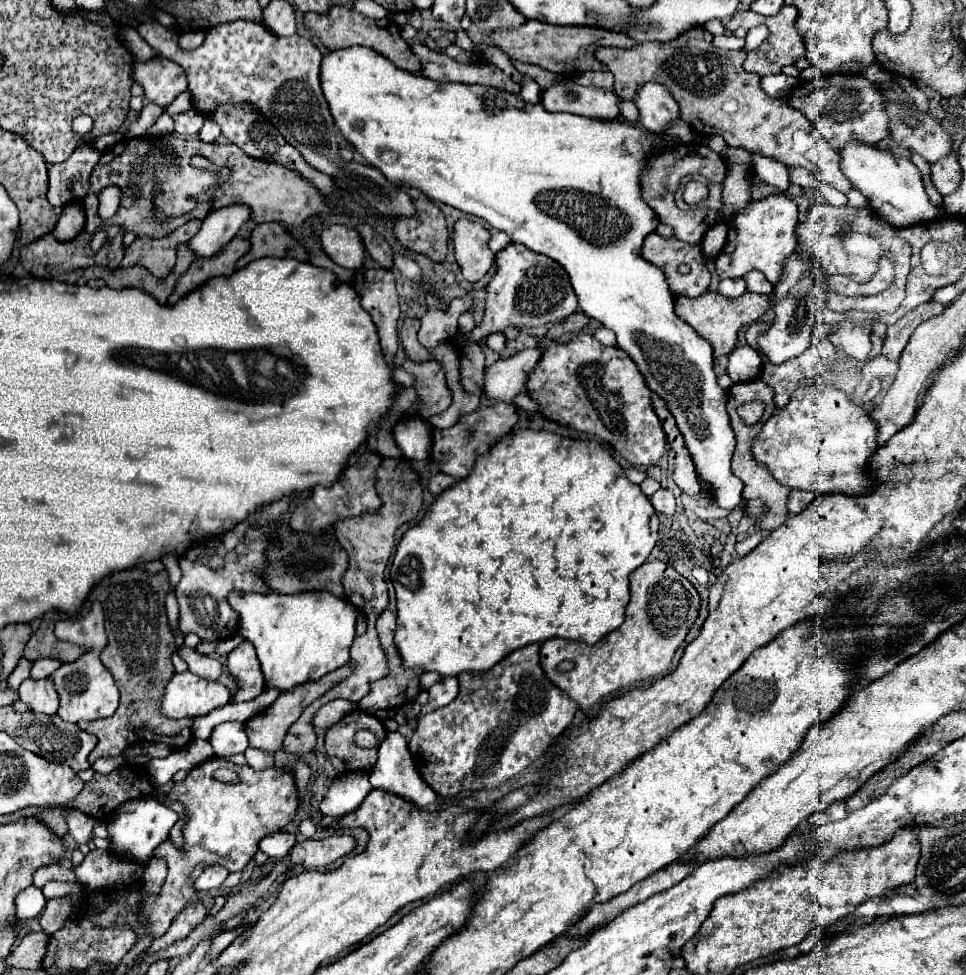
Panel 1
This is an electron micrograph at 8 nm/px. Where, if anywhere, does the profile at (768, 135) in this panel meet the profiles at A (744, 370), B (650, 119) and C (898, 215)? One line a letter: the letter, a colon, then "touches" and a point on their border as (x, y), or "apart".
A: apart
B: touches (662, 85)
C: touches (842, 172)

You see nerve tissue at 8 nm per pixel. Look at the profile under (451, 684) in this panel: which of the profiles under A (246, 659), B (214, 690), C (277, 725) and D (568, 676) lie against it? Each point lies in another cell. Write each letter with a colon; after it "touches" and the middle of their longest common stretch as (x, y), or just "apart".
A: apart
B: apart
C: apart
D: apart

